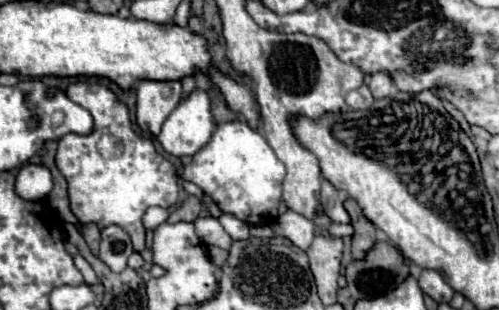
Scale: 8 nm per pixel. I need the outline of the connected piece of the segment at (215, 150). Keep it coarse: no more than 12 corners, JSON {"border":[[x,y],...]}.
{"border":[[244,121],[184,167],[220,211],[272,225],[284,165]]}

